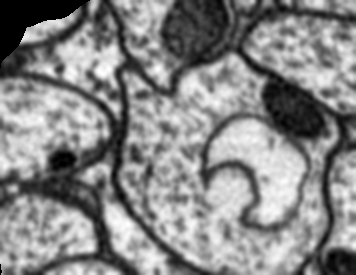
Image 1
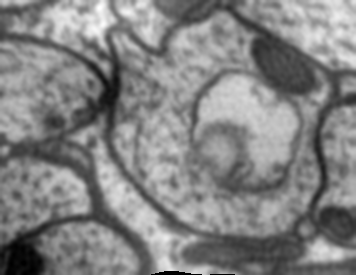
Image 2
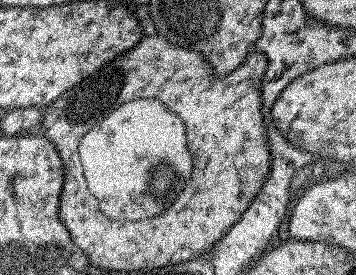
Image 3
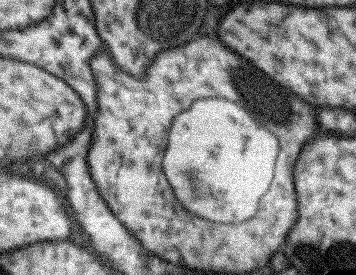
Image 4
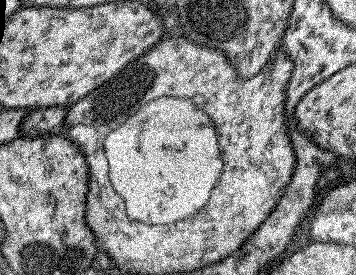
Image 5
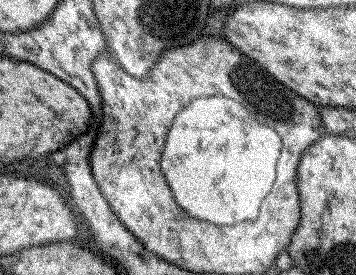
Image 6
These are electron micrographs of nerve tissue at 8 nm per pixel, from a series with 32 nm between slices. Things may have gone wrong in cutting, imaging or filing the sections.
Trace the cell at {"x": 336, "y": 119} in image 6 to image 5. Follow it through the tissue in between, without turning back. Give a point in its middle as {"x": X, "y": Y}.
{"x": 50, "y": 122}

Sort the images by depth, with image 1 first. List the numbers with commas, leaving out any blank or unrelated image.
1, 2, 3, 4, 5, 6

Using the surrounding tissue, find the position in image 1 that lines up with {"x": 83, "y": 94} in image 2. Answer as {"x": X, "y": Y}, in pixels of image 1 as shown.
{"x": 93, "y": 133}

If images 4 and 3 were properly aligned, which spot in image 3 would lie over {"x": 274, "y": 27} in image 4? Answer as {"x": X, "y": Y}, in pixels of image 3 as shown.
{"x": 81, "y": 27}

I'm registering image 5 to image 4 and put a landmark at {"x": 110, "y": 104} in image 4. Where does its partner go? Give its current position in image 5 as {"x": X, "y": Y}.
{"x": 274, "y": 104}

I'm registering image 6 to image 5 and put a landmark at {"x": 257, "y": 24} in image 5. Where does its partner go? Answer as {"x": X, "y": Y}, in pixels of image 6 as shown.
{"x": 127, "y": 24}

